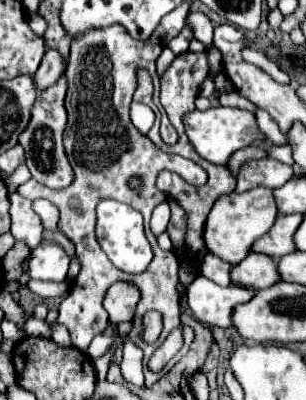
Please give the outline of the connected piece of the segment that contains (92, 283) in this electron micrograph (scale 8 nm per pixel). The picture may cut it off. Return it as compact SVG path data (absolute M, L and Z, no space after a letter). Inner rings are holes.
M121 25L93 29L93 33L87 33L85 37L77 37L77 41L71 41L71 57L69 57L69 65L65 71L67 85L69 85L67 97L65 97L65 107L69 113L69 123L65 129L65 151L67 151L67 157L75 171L75 181L67 189L61 189L61 191L45 189L43 185L39 185L33 179L19 187L19 193L25 199L31 199L31 201L47 199L59 209L57 227L75 243L77 259L81 263L81 271L75 279L75 285L71 287L75 293L75 303L81 311L83 311L83 303L89 309L89 303L97 301L97 287L109 287L117 281L133 281L141 291L141 301L139 301L137 313L131 321L133 325L139 325L139 333L141 333L141 317L147 311L155 309L163 315L163 331L153 345L139 341L133 333L135 327L129 333L129 339L143 349L145 363L151 357L151 353L165 341L169 331L181 325L179 291L177 291L177 285L179 285L177 257L173 251L163 251L157 245L157 239L149 229L147 239L149 239L151 247L155 249L155 269L145 269L145 273L137 273L137 275L119 271L117 267L113 267L109 263L107 255L103 253L103 249L99 247L99 243L95 239L95 207L97 207L97 201L101 201L101 197L117 199L117 201L127 203L133 209L137 209L145 219L145 227L149 227L151 211L161 201L167 199L165 193L161 193L155 185L155 179L161 171L193 175L193 185L205 185L205 181L207 181L207 173L197 163L187 161L179 155L163 153L149 141L149 137L145 137L143 133L137 131L135 125L131 125L129 105L131 105L131 97L137 89L137 69L147 69L153 77L153 97L155 97L155 105L161 113L160 135L163 141L169 145L174 145L178 140L177 131L169 123L167 113L159 101L160 78L157 77L157 71L155 71L155 61L159 55L161 55L161 47L153 49L151 45L145 45L145 41L137 41L137 39L129 37L129 33L125 33L125 27L121 27ZM133 175L141 175L141 179L145 181L139 191L133 191L127 185Z

